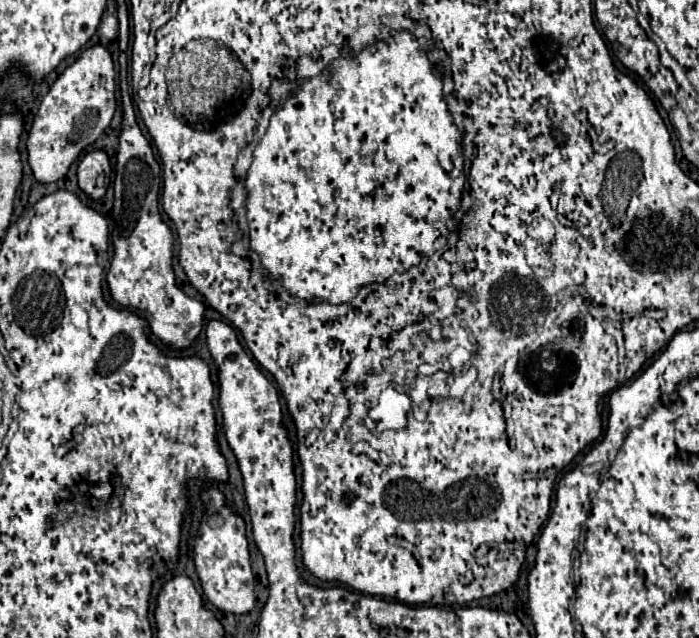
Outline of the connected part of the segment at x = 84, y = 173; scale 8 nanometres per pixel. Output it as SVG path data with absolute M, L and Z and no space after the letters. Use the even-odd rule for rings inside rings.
M90 151L78 165L78 187L90 197L100 199L106 191L96 187L96 179L102 173L110 173L110 163L104 151Z

